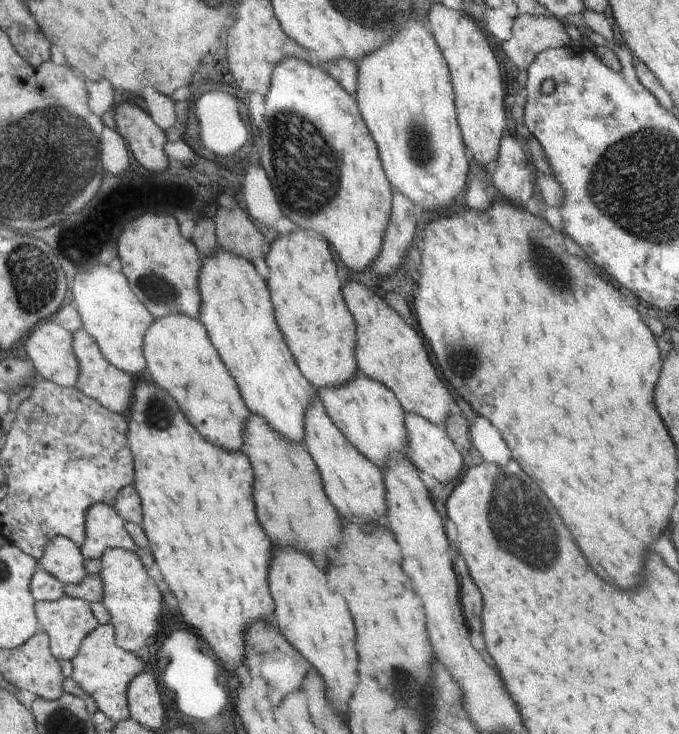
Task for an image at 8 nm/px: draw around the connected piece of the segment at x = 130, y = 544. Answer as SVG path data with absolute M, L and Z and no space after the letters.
M96 503L87 515L87 541L82 552L86 559L101 559L109 548L121 548L136 553L136 543L125 529L125 520L117 509L106 503Z

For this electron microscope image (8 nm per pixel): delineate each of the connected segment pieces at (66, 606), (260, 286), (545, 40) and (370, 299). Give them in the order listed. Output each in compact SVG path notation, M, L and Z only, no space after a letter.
M66 595L59 601L37 601L37 613L42 629L51 636L51 648L54 656L60 660L71 660L80 654L81 646L86 637L96 631L102 622L92 612L90 601Z
M218 248L202 262L198 319L207 328L209 339L218 344L218 352L222 352L226 368L237 381L249 412L261 416L285 439L304 445L305 412L313 398L318 397L317 389L306 380L284 344L268 292L252 262Z
M520 13L513 20L512 34L503 42L503 50L521 71L527 70L539 52L568 45L571 38L556 17Z
M358 282L346 284L346 304L350 304L350 312L358 328L357 368L390 388L406 412L418 413L426 420L444 426L445 420L449 418L448 406L452 396L432 368L428 352L424 352L424 342L416 330L410 328L380 296Z

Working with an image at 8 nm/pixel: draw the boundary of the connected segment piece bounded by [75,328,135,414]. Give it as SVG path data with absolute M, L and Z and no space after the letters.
M85 328L75 334L75 351L77 352L80 364L81 375L78 379L77 387L82 389L89 397L98 399L107 409L114 412L128 413L131 403L133 386L132 375L124 374L122 369L110 364L106 360L105 352L101 349L101 344Z

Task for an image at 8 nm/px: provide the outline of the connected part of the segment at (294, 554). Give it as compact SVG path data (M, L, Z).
M276 546L274 568L270 568L270 588L274 588L276 622L282 632L286 632L286 640L290 640L290 644L310 660L310 664L318 664L318 672L322 672L326 684L330 684L334 704L338 704L344 714L348 700L358 686L358 654L354 648L356 630L346 600L328 590L326 574L318 564L320 562L296 548Z

